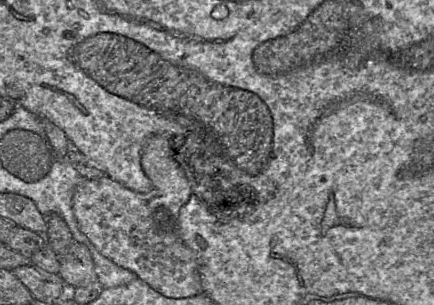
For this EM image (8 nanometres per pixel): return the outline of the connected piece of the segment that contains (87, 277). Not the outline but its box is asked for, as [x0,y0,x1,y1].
[59,242,98,287]

